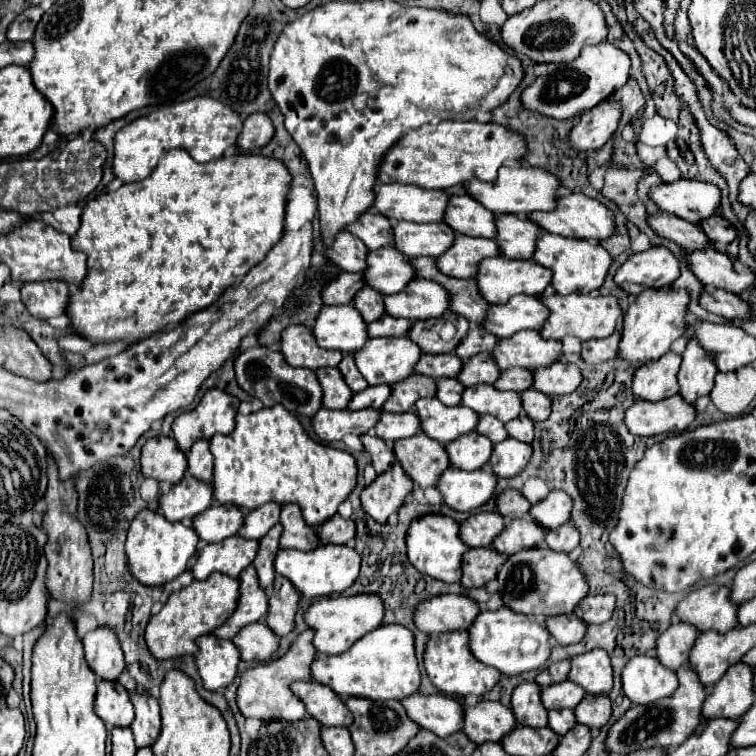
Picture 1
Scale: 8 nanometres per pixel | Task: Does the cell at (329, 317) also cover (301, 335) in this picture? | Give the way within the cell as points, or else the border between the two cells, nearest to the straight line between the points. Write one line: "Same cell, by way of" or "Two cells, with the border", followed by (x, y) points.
Two cells, with the border (313, 327), (314, 336), (316, 337), (318, 344), (322, 348), (328, 350), (339, 350), (343, 353)

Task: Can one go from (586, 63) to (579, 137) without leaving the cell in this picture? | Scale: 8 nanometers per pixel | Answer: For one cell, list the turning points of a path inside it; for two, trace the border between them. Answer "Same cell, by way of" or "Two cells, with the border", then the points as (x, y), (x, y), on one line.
Two cells, with the border (575, 118), (582, 115), (586, 110), (594, 109), (594, 106), (597, 106), (600, 102), (611, 99)

